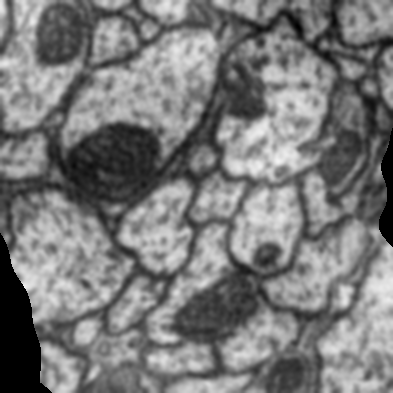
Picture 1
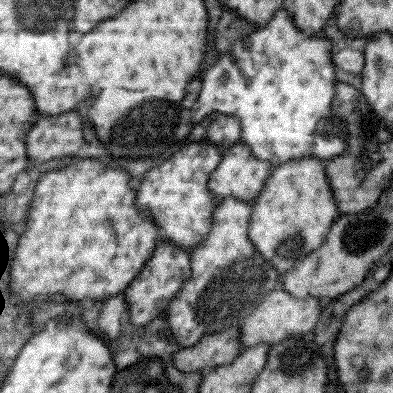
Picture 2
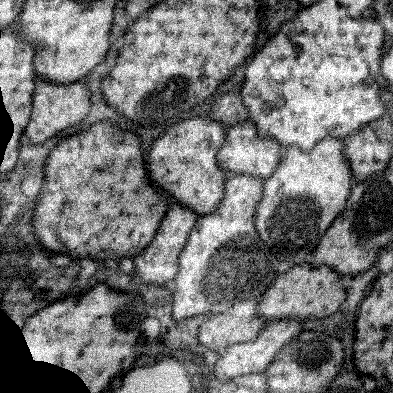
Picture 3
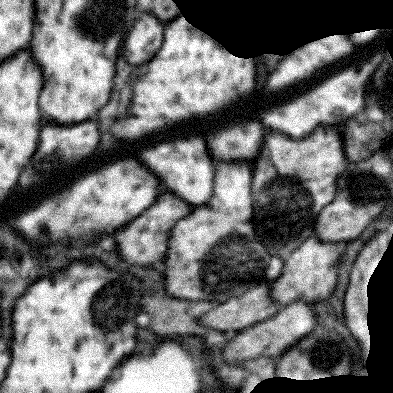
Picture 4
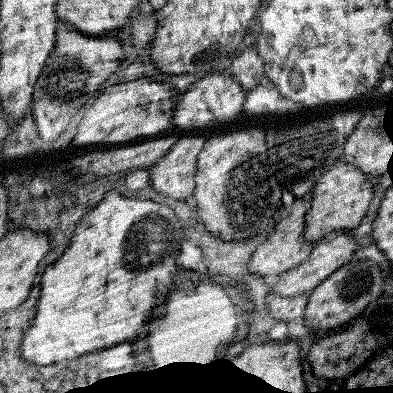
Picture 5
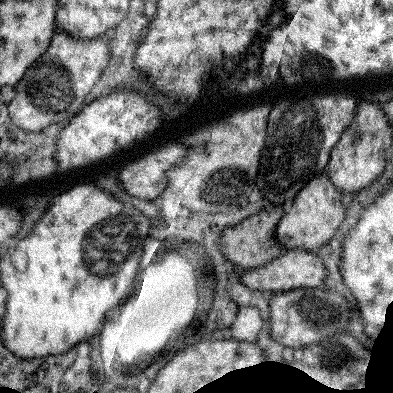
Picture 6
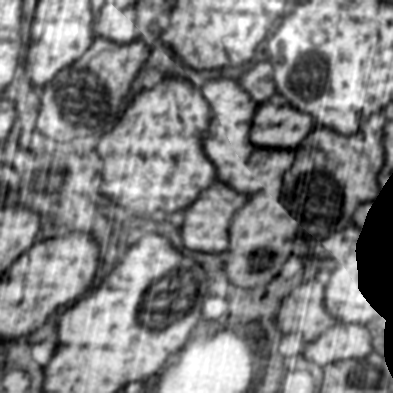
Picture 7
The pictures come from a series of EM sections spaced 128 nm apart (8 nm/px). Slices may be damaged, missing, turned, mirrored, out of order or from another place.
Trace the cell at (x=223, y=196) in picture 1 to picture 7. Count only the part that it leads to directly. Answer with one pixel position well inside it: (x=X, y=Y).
(x=276, y=125)

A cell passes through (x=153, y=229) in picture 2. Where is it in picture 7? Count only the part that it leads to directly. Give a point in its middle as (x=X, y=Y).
(x=153, y=161)

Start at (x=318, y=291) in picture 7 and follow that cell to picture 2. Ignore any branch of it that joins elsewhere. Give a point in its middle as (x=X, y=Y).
(x=221, y=349)

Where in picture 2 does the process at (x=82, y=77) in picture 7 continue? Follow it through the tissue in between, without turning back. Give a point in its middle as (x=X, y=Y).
(x=52, y=137)

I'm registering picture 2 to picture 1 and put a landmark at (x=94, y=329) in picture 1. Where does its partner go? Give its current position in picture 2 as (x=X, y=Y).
(x=105, y=325)

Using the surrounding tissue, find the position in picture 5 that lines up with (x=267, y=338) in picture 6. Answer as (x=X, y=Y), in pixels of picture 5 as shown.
(x=321, y=322)

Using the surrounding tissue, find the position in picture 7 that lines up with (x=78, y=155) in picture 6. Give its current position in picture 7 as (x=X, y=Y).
(x=110, y=166)

